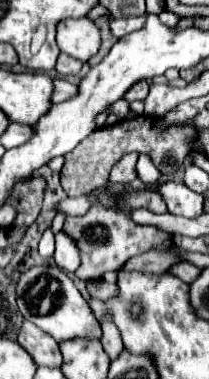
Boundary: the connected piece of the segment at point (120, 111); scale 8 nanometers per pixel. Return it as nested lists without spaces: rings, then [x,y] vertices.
[[[119,98],[117,102],[113,102],[113,104],[107,108],[107,112],[109,112],[109,114],[115,114],[115,116],[121,120],[121,118],[125,118],[125,116],[131,112],[131,110],[129,110],[129,102],[127,102],[125,98]]]

